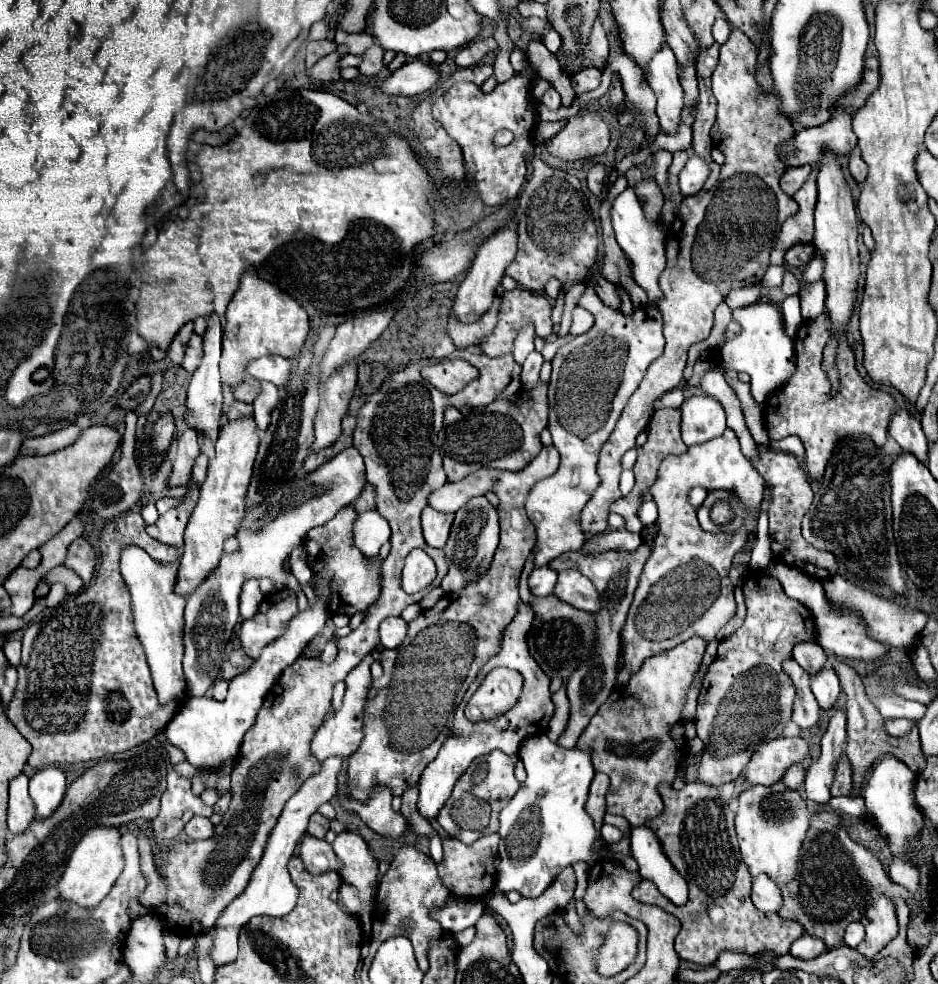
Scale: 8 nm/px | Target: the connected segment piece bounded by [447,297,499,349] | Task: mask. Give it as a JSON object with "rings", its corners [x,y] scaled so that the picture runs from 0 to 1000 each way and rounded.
{"rings":[[[528,302],[523,314],[515,322],[511,322],[506,328],[494,330],[485,322],[479,322],[477,336],[485,353],[496,355],[502,351],[511,351],[519,340],[523,340],[523,334],[528,332],[528,326],[530,326],[530,318],[532,318],[532,302]]]}

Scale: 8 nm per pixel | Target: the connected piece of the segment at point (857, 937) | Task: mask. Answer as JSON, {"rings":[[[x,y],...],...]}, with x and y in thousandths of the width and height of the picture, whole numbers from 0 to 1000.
{"rings":[[[916,936],[914,938],[907,938],[903,942],[903,946],[901,946],[901,958],[905,962],[914,962],[920,956],[920,952],[922,952],[922,944],[920,944],[920,940]]]}

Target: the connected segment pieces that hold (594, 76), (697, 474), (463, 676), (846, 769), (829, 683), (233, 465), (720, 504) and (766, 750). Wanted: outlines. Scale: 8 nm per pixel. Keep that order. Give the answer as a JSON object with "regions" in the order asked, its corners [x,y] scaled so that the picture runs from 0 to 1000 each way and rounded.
{"regions":[[[[634,68],[619,71],[610,78],[609,86],[615,97],[634,91],[641,84],[642,73]]],[[[779,436],[764,446],[735,454],[728,462],[707,466],[703,487],[694,495],[695,506],[700,511],[703,542],[696,550],[696,560],[688,572],[668,633],[662,641],[664,672],[675,684],[686,676],[686,670],[715,660],[739,645],[745,645],[752,651],[762,649],[764,641],[784,625],[784,607],[777,588],[779,568],[794,556],[796,544],[807,534],[807,521],[801,521],[794,536],[784,544],[752,542],[745,536],[741,517],[732,513],[732,503],[737,495],[743,493],[752,497],[777,497],[799,519],[807,519],[813,509],[816,491],[792,464],[788,446]]],[[[590,452],[579,454],[577,460],[555,479],[530,479],[530,477],[511,477],[509,481],[498,483],[494,489],[487,491],[474,491],[470,497],[462,499],[455,507],[457,515],[466,519],[485,521],[491,517],[500,505],[517,503],[517,499],[526,499],[532,505],[532,534],[534,534],[534,546],[532,556],[528,560],[528,566],[515,586],[511,590],[500,592],[498,599],[479,603],[462,619],[451,621],[445,629],[436,633],[436,643],[428,658],[423,660],[410,660],[406,664],[406,676],[408,676],[408,688],[400,690],[396,694],[391,714],[389,714],[389,751],[378,767],[372,769],[372,806],[381,814],[391,814],[398,798],[413,798],[419,808],[428,808],[447,794],[449,784],[459,775],[472,753],[481,749],[483,741],[483,729],[489,712],[494,710],[496,700],[506,692],[509,682],[528,666],[532,664],[532,649],[536,647],[536,639],[547,631],[553,615],[553,584],[555,578],[570,554],[570,536],[566,534],[562,521],[560,521],[560,507],[566,495],[587,485],[596,475],[596,460]]],[[[899,767],[890,786],[890,794],[886,800],[886,808],[905,808],[909,802],[909,794],[907,794],[907,777],[905,771]]],[[[884,678],[875,680],[869,688],[865,688],[865,700],[867,700],[867,706],[873,712],[873,718],[877,723],[888,721],[890,714],[892,714],[894,704],[897,704],[892,684],[888,680],[884,680]]],[[[257,424],[242,430],[233,438],[233,444],[229,448],[229,466],[223,466],[221,487],[212,497],[212,509],[197,536],[197,554],[191,570],[191,590],[187,597],[187,603],[191,603],[193,607],[201,607],[214,595],[216,586],[221,586],[221,582],[225,582],[225,578],[233,574],[240,548],[253,544],[255,540],[255,534],[261,525],[261,501],[268,489],[276,452],[272,434],[274,432],[270,424]]],[[[762,509],[762,513],[758,515],[758,529],[764,529],[764,534],[773,534],[781,527],[781,521],[779,521],[779,515],[777,515],[777,509]]],[[[828,749],[803,765],[794,790],[801,798],[824,798],[835,792],[835,786],[839,786],[843,777],[854,775],[860,767],[862,757],[856,749]]]]}

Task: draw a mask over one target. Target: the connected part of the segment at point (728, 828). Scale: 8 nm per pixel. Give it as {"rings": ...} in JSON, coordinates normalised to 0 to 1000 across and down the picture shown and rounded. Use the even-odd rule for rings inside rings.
{"rings":[[[747,794],[732,796],[726,804],[720,804],[715,798],[703,798],[703,806],[707,810],[707,826],[703,830],[696,830],[696,834],[690,834],[690,840],[698,845],[711,873],[715,879],[730,891],[735,899],[735,916],[728,922],[717,920],[711,916],[696,895],[686,893],[677,903],[675,903],[675,914],[692,920],[700,920],[707,926],[720,930],[726,936],[726,946],[720,952],[720,966],[726,975],[743,979],[743,981],[760,981],[764,973],[771,966],[784,966],[784,968],[809,968],[813,964],[822,964],[828,971],[841,968],[843,956],[856,950],[856,942],[850,936],[835,936],[828,928],[811,928],[799,912],[799,883],[790,873],[788,867],[788,857],[784,849],[784,838],[781,838],[781,824],[777,822],[775,816],[767,812],[764,800],[760,798],[747,798]]]}

